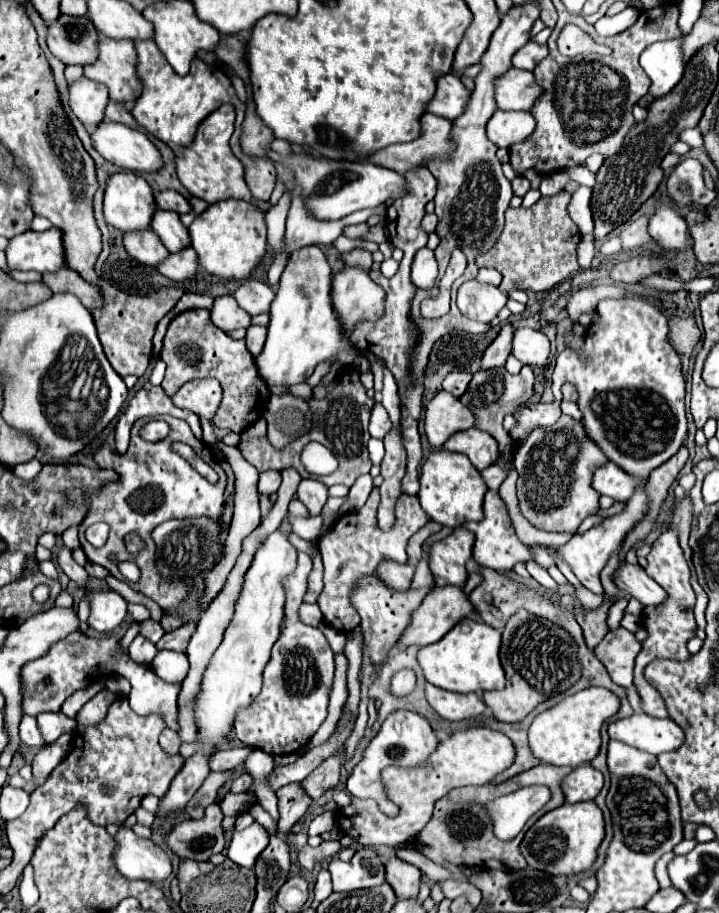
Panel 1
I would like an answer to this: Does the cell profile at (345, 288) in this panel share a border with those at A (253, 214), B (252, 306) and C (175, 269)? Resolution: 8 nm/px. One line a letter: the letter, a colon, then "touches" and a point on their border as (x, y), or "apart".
A: apart
B: apart
C: apart

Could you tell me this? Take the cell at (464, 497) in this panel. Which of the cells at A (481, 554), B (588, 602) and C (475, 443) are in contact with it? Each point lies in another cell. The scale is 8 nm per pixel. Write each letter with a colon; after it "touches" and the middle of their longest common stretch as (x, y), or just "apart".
A: touches (482, 512)
B: apart
C: touches (464, 454)

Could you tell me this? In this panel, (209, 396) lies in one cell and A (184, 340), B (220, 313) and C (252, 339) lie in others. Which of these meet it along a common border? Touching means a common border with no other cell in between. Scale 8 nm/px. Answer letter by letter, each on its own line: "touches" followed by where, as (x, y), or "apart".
A: touches (205, 377)
B: apart
C: apart

